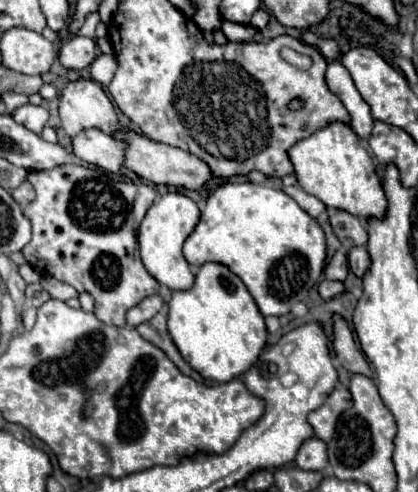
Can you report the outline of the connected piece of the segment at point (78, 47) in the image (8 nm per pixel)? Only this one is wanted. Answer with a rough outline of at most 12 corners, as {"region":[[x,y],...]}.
{"region":[[93,37],[61,45],[59,63],[81,71],[97,57]]}

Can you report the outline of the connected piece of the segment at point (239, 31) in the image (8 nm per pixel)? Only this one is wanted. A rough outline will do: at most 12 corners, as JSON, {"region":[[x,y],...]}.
{"region":[[223,21],[229,41],[253,41],[259,31],[251,25]]}

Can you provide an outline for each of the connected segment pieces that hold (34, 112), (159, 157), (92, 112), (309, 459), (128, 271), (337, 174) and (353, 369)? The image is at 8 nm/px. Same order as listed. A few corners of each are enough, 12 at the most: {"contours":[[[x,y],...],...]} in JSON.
{"contours":[[[21,105],[11,115],[33,133],[47,125],[43,105]],[[125,131],[125,167],[155,185],[199,191],[205,161]],[[91,79],[67,83],[59,97],[61,129],[109,133],[113,103]],[[307,439],[295,455],[305,471],[327,467],[327,445]],[[31,171],[23,257],[105,325],[157,293],[137,227],[157,191]],[[349,125],[297,141],[301,189],[327,207],[381,219],[377,167]],[[333,315],[333,351],[349,373],[371,377],[353,331]]]}

